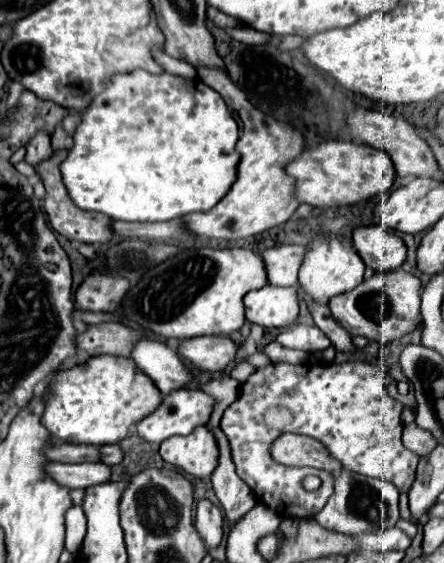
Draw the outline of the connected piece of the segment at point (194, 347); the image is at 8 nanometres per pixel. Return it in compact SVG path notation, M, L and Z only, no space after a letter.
M210 335L210 337L196 337L180 341L178 353L188 359L198 369L204 369L208 373L222 371L226 365L230 365L236 357L238 343L230 337Z

